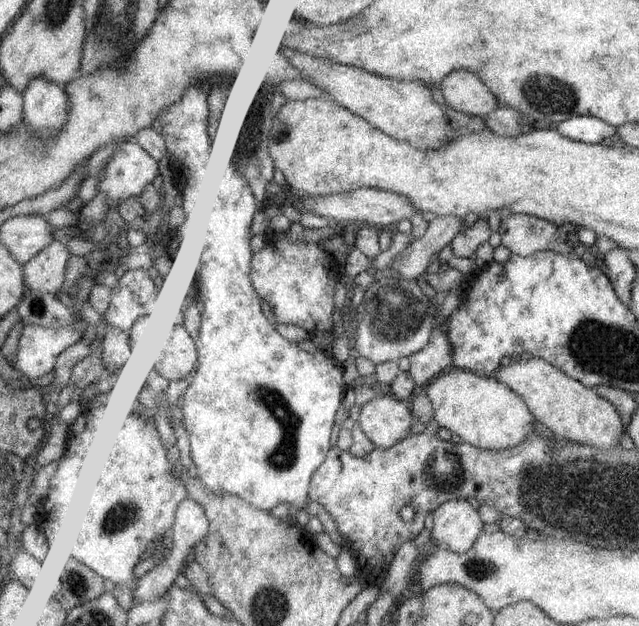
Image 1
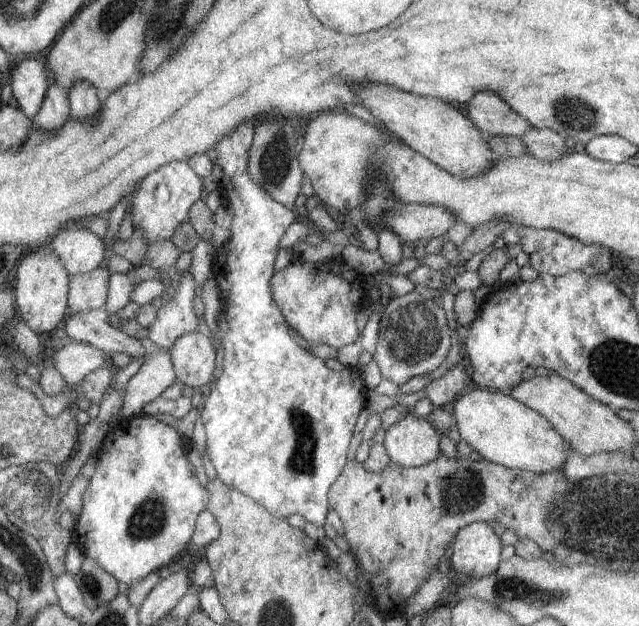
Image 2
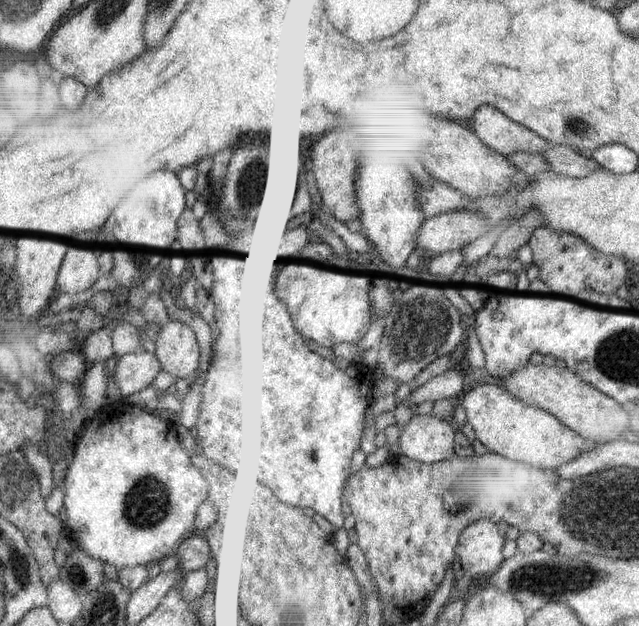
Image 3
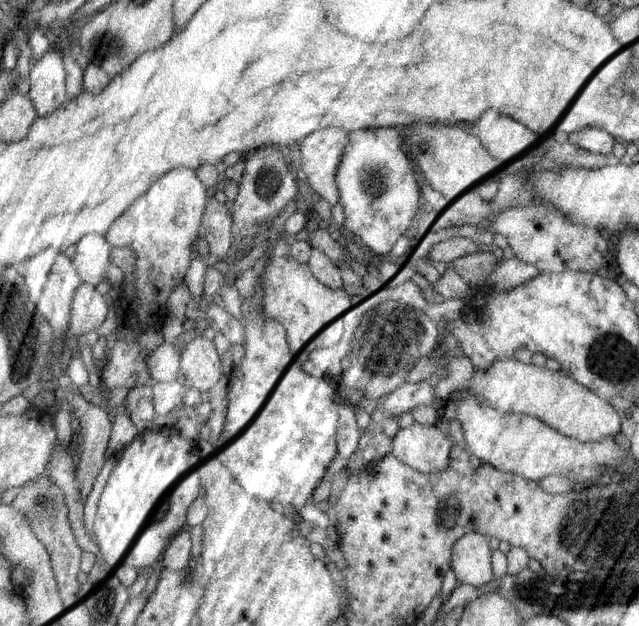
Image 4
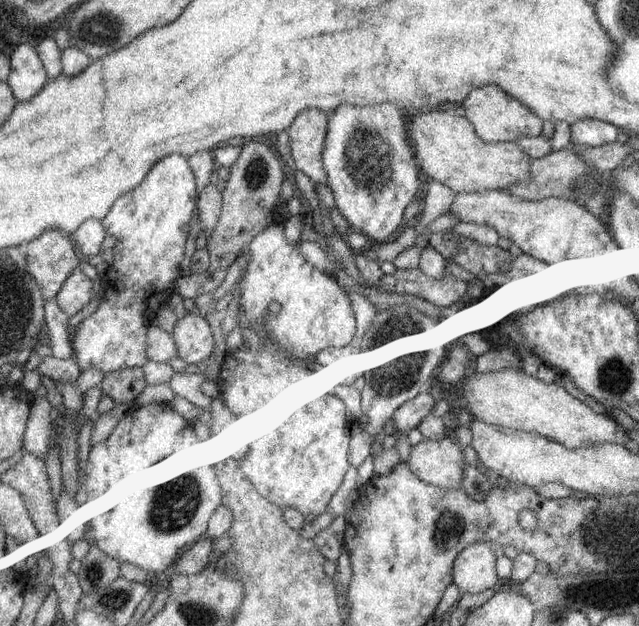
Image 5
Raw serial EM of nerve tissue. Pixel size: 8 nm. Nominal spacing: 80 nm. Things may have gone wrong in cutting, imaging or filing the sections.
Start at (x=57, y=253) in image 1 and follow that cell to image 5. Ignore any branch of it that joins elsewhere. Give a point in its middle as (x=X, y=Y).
(x=76, y=292)

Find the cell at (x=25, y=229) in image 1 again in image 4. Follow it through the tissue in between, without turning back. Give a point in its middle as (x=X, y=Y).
(x=92, y=257)

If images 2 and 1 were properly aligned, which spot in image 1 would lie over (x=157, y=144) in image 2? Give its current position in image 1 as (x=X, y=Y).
(x=112, y=127)

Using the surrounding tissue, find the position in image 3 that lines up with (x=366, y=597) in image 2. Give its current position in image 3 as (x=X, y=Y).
(x=378, y=595)

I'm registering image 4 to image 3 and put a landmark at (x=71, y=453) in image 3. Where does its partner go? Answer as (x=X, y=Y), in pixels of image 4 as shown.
(x=104, y=478)

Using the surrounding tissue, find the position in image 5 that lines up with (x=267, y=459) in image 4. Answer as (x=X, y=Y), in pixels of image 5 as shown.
(x=287, y=475)

